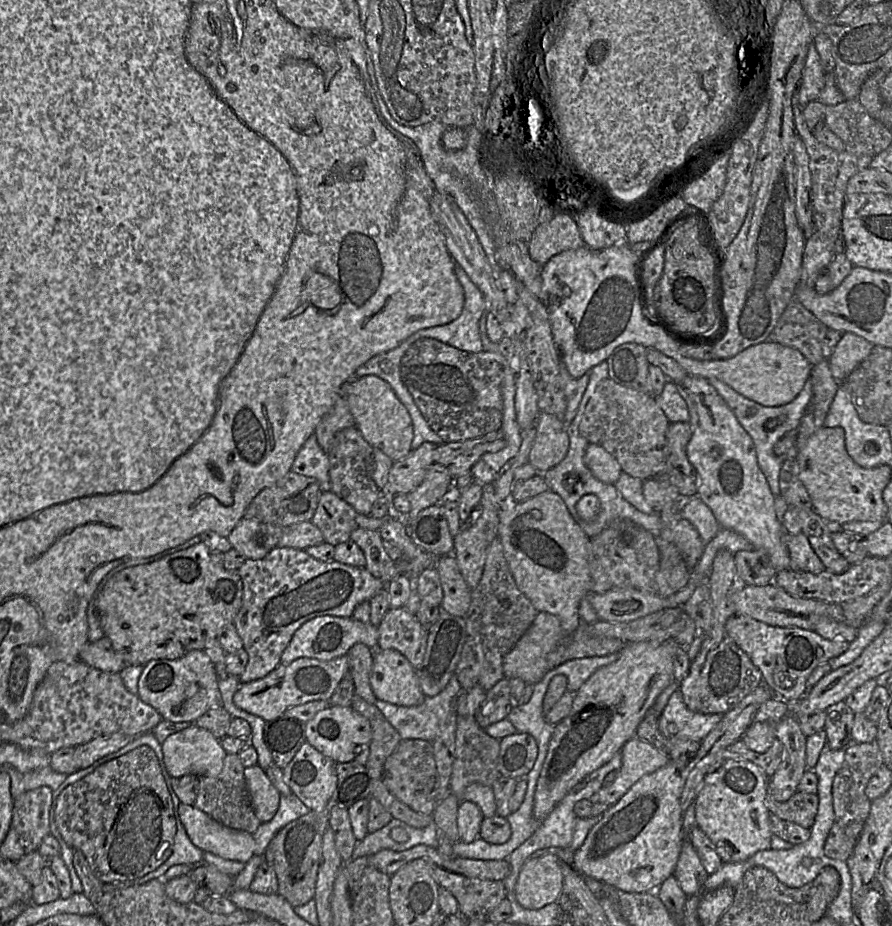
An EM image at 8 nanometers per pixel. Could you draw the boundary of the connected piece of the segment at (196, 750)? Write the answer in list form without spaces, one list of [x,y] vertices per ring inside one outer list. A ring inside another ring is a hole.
[[[196,725],[170,735],[162,744],[163,763],[171,777],[196,774],[216,776],[223,768],[223,761],[227,753],[211,732]]]

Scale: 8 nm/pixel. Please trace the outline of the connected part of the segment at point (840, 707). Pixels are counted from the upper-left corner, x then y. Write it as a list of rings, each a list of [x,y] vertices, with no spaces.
[[[845,702],[829,706],[825,711],[824,734],[827,745],[834,750],[843,751],[852,741],[851,730],[855,712]]]

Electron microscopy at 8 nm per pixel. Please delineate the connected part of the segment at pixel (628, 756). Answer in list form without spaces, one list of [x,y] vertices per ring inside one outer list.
[[[637,737],[623,745],[619,756],[622,766],[617,776],[594,794],[590,802],[615,804],[642,777],[657,771],[670,761],[664,752]]]

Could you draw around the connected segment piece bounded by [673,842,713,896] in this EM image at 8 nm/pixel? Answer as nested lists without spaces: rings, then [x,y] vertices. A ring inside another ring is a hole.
[[[686,842],[677,861],[673,877],[688,896],[700,896],[705,889],[705,882],[713,873],[708,873],[700,857]]]

